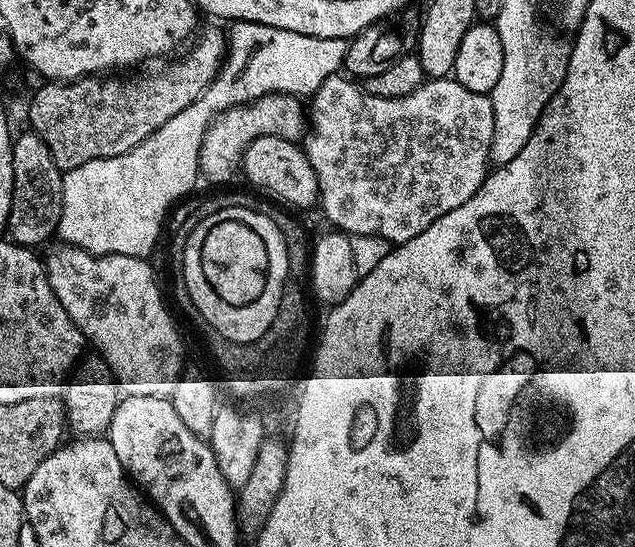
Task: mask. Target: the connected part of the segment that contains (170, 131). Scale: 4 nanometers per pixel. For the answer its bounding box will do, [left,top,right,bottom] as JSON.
[57,21,347,259]

